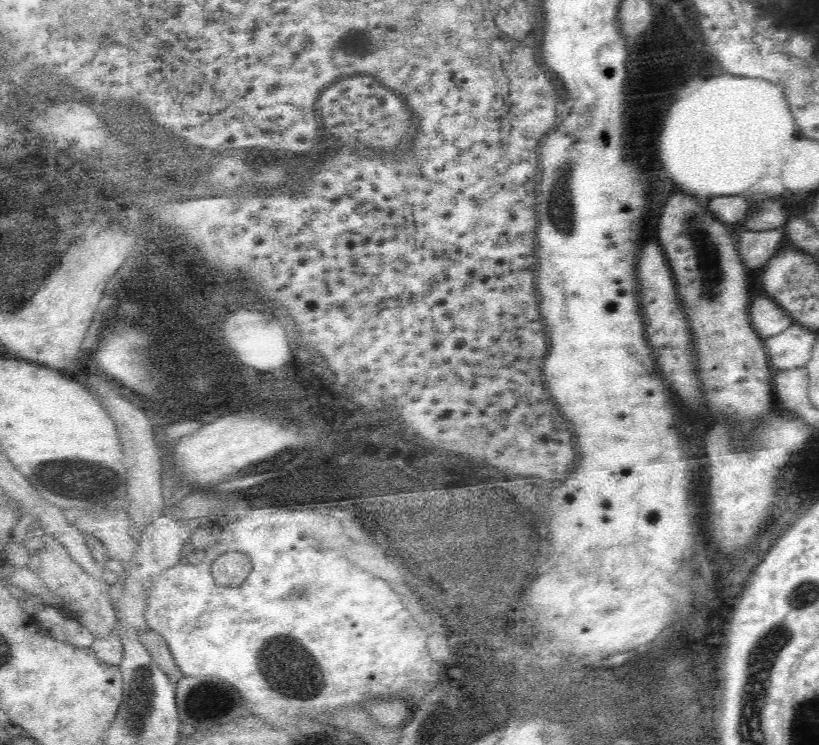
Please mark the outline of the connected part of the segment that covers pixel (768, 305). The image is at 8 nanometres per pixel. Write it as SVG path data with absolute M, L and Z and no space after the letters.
M756 298L750 304L751 325L760 338L770 338L792 326L790 318L772 299Z

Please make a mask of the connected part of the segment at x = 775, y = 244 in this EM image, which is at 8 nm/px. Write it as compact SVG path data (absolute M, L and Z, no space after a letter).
M769 230L764 232L742 232L740 240L736 240L742 262L748 268L760 268L782 248L784 234L782 230Z

